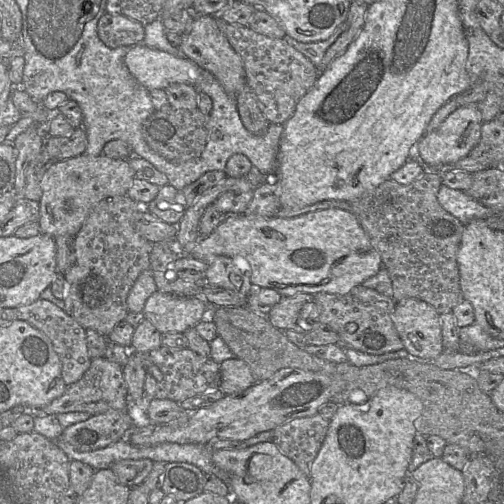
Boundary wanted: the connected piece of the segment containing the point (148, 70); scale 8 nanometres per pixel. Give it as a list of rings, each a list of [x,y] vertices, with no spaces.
[[[143,43],[132,46],[124,61],[130,73],[149,91],[166,89],[173,83],[194,85],[200,69],[186,57],[153,49]]]

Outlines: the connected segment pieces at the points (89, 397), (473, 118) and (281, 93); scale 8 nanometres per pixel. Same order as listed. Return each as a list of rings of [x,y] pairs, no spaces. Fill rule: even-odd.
[[[105,357],[93,358],[89,368],[75,383],[69,385],[58,398],[43,407],[26,407],[24,413],[33,417],[57,415],[68,412],[86,412],[90,415],[104,413],[108,410],[126,412],[127,387],[122,373],[122,367]]]
[[[478,104],[459,106],[435,130],[425,133],[414,145],[414,157],[425,167],[439,167],[468,156],[481,139],[484,123]]]
[[[215,15],[212,16],[216,18],[220,31],[240,56],[247,86],[262,104],[264,116],[270,123],[284,125],[294,113],[298,102],[314,85],[318,68],[283,38],[270,38],[253,31],[249,26],[232,25]]]

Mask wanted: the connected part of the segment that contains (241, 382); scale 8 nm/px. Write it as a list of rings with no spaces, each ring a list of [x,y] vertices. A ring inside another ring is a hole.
[[[239,358],[227,359],[220,363],[219,391],[225,395],[245,391],[256,383],[247,363]]]

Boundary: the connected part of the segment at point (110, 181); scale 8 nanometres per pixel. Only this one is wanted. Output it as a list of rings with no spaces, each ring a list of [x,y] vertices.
[[[79,156],[52,162],[41,179],[42,196],[39,200],[38,224],[41,232],[51,237],[75,236],[90,210],[100,201],[126,195],[134,172],[127,159],[107,156]]]

